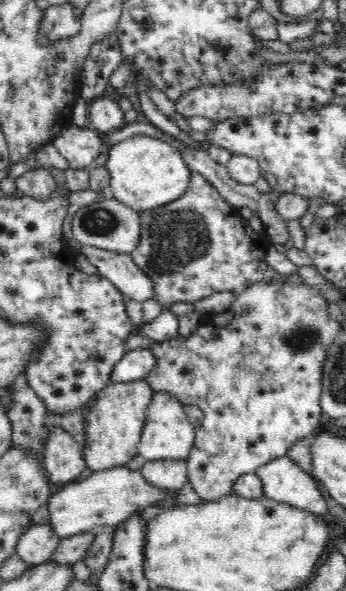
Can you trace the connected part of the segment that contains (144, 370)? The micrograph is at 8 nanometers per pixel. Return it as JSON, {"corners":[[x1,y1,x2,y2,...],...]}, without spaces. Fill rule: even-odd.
{"corners":[[150,348,128,349,115,365,111,376,114,382,130,382,145,379,154,369,155,357]]}

